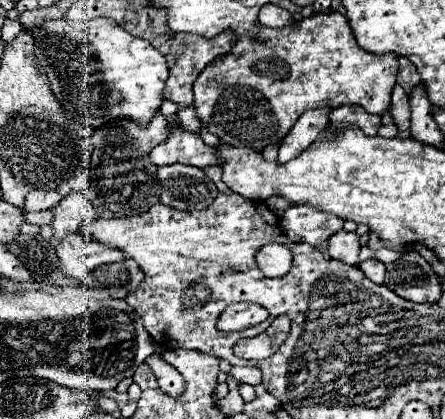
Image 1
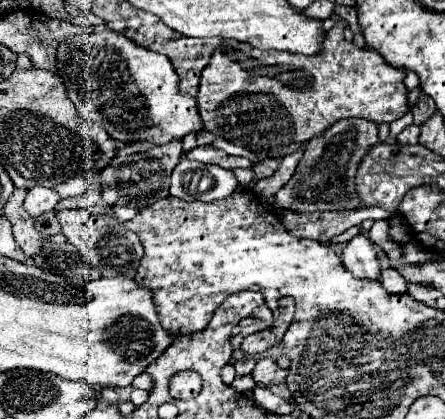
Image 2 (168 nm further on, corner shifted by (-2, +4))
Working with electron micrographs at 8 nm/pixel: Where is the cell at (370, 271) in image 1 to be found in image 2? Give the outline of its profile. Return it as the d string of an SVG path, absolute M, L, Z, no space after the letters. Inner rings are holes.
M379 256L377 260L379 260L379 264L381 264L381 278L379 278L381 286L387 288L387 292L391 292L391 294L403 294L403 292L407 292L405 278L403 278L395 268L383 266L383 262L387 262L387 258L385 258L385 256Z

